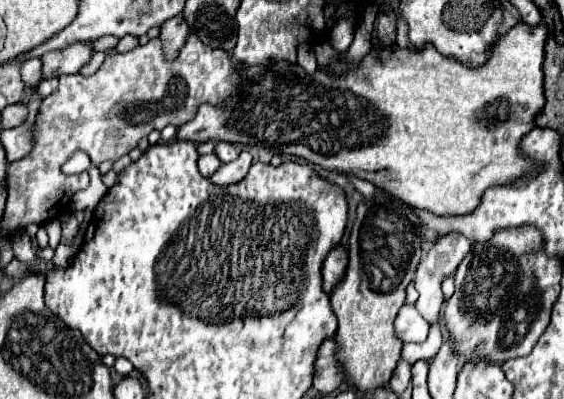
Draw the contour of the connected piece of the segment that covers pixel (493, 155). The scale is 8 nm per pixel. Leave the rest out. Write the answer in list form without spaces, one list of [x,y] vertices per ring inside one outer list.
[[[519,22],[517,26],[513,26],[509,30],[509,34],[499,36],[493,44],[493,52],[491,52],[491,60],[487,60],[483,66],[477,68],[469,68],[465,64],[461,64],[459,60],[455,60],[453,56],[443,56],[441,52],[437,52],[437,48],[433,44],[425,44],[421,50],[411,50],[411,48],[399,48],[397,44],[393,46],[385,46],[385,48],[371,48],[371,52],[367,56],[363,56],[363,60],[359,64],[347,64],[337,60],[333,64],[333,74],[329,76],[323,68],[317,68],[309,80],[307,80],[307,72],[299,66],[299,64],[289,64],[289,62],[271,62],[265,70],[265,66],[249,66],[245,62],[235,62],[237,70],[239,70],[239,84],[235,86],[233,96],[229,98],[229,102],[225,106],[213,106],[213,104],[201,104],[195,118],[189,120],[187,124],[183,124],[179,128],[177,138],[181,140],[191,140],[191,142],[231,142],[231,144],[249,144],[249,146],[261,146],[261,148],[271,148],[277,154],[289,154],[295,152],[295,156],[319,164],[321,168],[327,170],[337,170],[341,174],[353,174],[357,178],[369,180],[375,186],[383,188],[385,192],[391,192],[391,196],[403,200],[405,204],[413,206],[413,208],[423,208],[429,210],[433,214],[439,216],[461,216],[467,212],[473,212],[479,206],[481,194],[485,188],[495,186],[495,184],[505,184],[513,178],[525,176],[531,172],[531,162],[523,158],[523,154],[519,152],[519,142],[521,138],[535,126],[535,116],[541,112],[543,104],[545,104],[545,96],[543,96],[543,44],[547,40],[547,28],[541,26],[529,26],[525,22]]]

